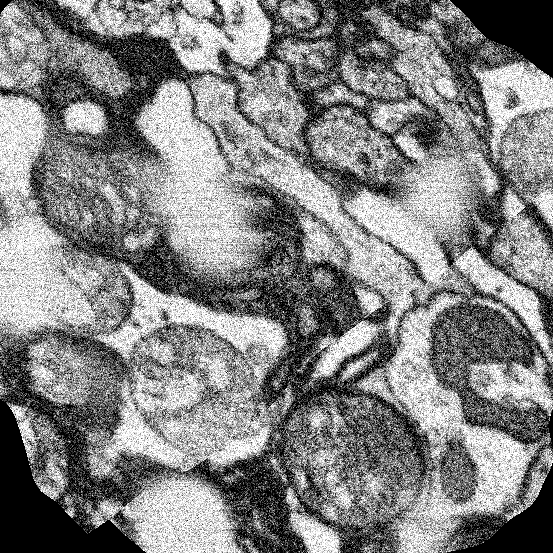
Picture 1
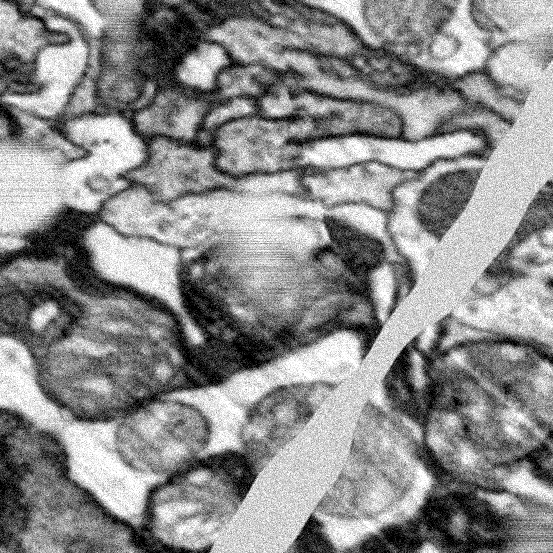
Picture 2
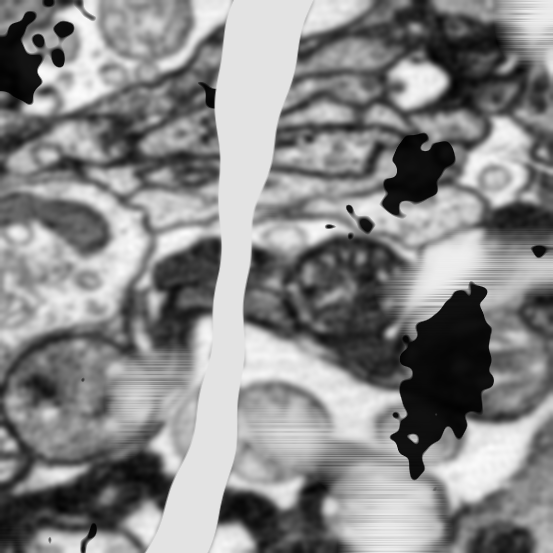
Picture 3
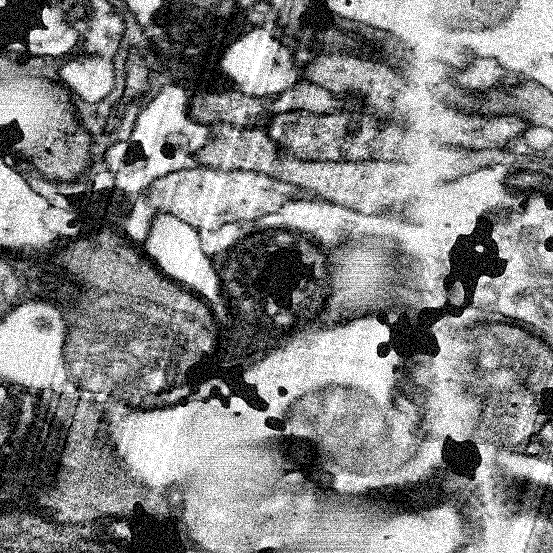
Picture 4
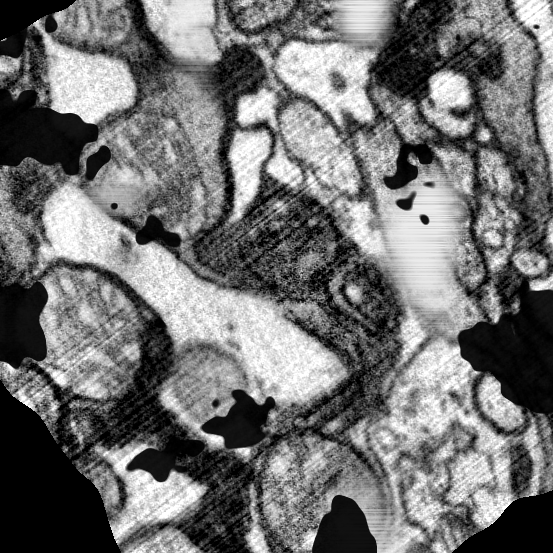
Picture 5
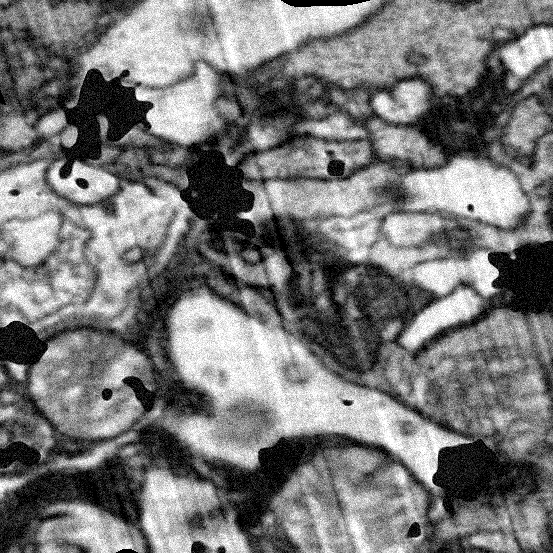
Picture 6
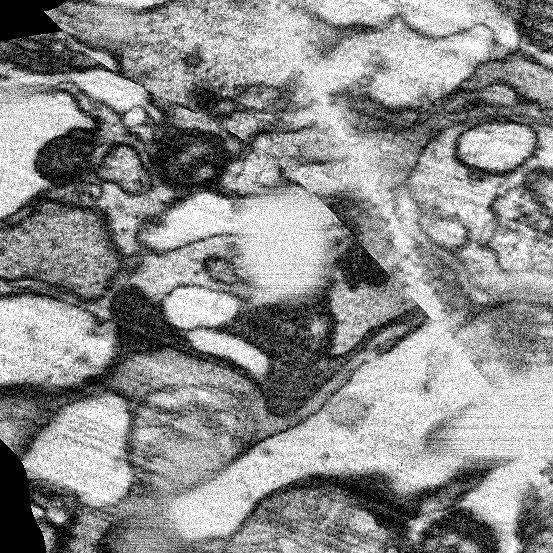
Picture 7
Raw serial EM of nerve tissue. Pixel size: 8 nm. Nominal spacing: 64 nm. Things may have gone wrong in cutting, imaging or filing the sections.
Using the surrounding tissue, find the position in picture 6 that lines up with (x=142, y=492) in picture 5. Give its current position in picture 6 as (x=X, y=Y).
(x=183, y=536)

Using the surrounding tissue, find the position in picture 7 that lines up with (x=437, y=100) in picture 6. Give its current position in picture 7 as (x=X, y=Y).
(x=207, y=131)

